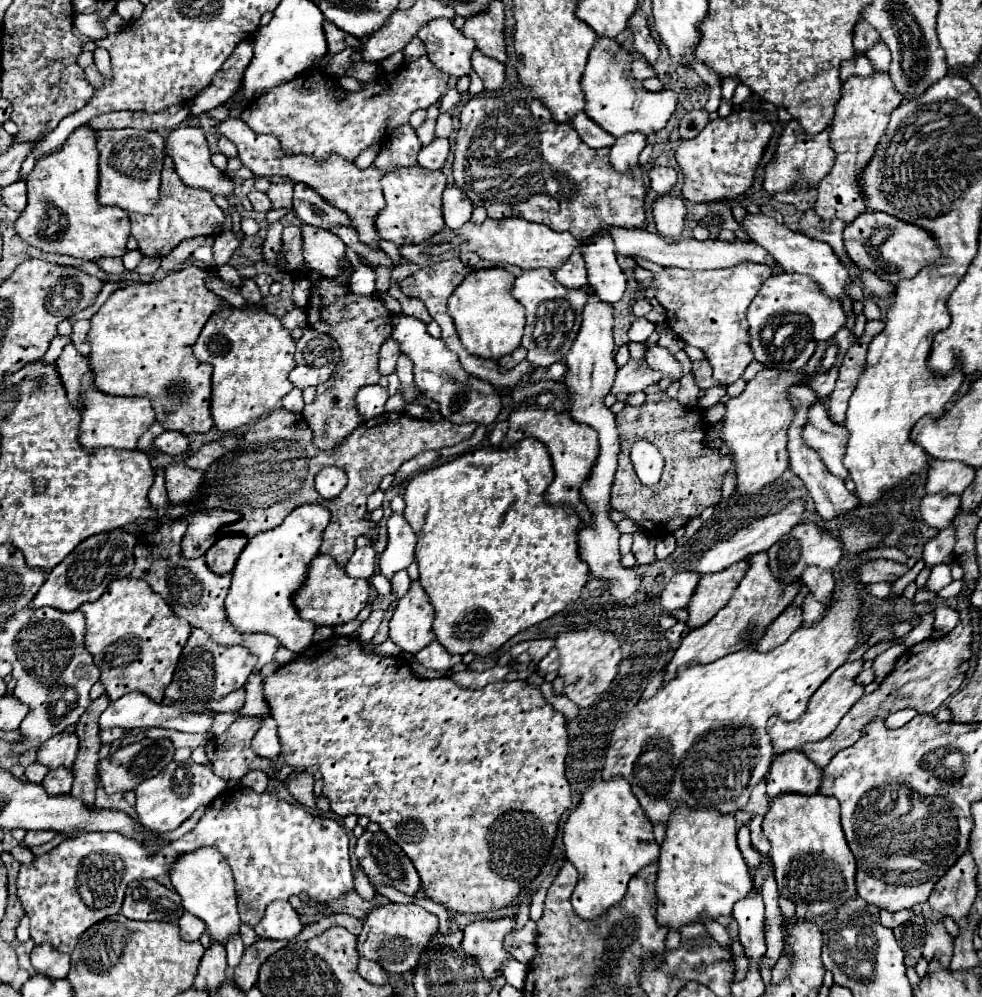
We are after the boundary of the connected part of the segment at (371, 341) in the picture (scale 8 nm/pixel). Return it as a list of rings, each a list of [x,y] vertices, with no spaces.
[[[350,273],[338,279],[322,279],[312,287],[310,301],[306,305],[308,325],[316,325],[318,331],[328,333],[336,339],[340,347],[340,363],[336,365],[332,377],[316,387],[316,399],[304,407],[302,415],[308,421],[310,429],[316,433],[318,449],[332,449],[340,439],[346,439],[352,429],[362,423],[362,417],[356,411],[354,395],[360,387],[378,383],[378,351],[380,345],[390,337],[388,315],[380,299],[376,297],[358,297],[348,289]]]

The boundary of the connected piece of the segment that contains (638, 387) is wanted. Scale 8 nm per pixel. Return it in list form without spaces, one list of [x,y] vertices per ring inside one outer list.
[[[630,359],[624,367],[616,371],[614,385],[610,389],[612,395],[618,393],[634,393],[634,391],[644,391],[650,385],[656,385],[662,379],[662,375],[654,369],[648,367],[646,361],[634,361]]]

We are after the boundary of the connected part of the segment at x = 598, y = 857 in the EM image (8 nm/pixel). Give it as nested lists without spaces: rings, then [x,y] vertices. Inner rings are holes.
[[[624,777],[598,783],[584,793],[564,825],[564,849],[566,859],[580,875],[572,893],[572,907],[584,921],[604,917],[612,905],[624,899],[628,881],[646,865],[658,863],[660,857],[660,845],[652,835],[652,823]]]

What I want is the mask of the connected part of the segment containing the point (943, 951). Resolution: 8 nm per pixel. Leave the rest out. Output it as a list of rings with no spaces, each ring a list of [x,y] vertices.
[[[934,923],[928,927],[926,943],[924,943],[924,959],[930,963],[932,959],[938,959],[942,967],[950,965],[952,959],[952,943],[954,939],[946,933],[942,923]]]

